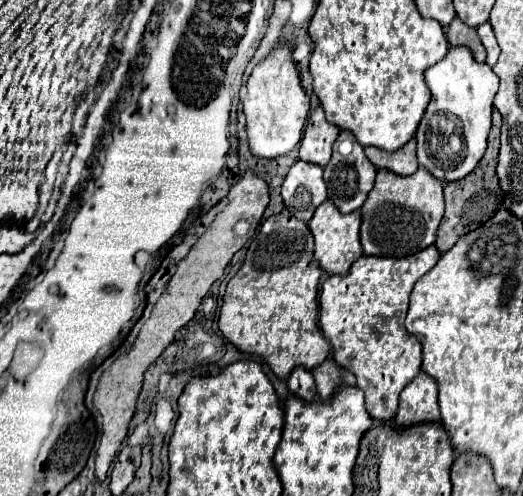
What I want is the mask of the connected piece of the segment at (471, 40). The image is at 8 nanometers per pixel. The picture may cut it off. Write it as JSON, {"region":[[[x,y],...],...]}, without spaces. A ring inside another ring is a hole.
{"region":[[[454,18],[452,24],[448,26],[446,34],[448,34],[448,42],[450,42],[452,46],[464,44],[464,46],[468,46],[468,48],[474,52],[474,56],[476,56],[478,62],[484,62],[484,60],[486,60],[486,48],[484,48],[484,44],[480,42],[480,36],[478,36],[476,28],[466,26],[460,18]]]}

